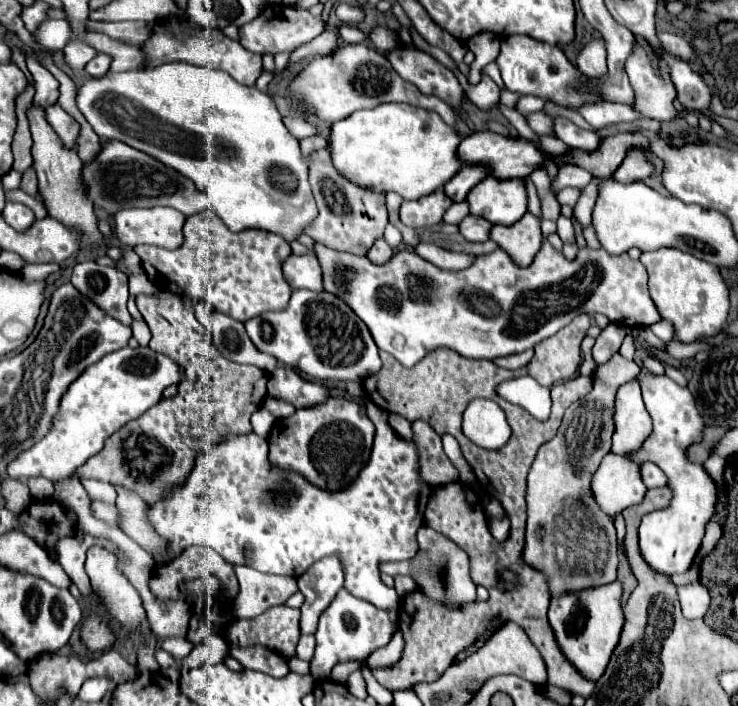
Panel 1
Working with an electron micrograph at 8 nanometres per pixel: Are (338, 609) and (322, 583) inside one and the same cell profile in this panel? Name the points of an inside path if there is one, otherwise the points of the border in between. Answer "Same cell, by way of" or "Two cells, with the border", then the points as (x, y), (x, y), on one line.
Two cells, with the border (314, 635), (316, 629), (318, 629), (318, 623), (323, 612), (329, 607), (335, 596), (345, 587)

